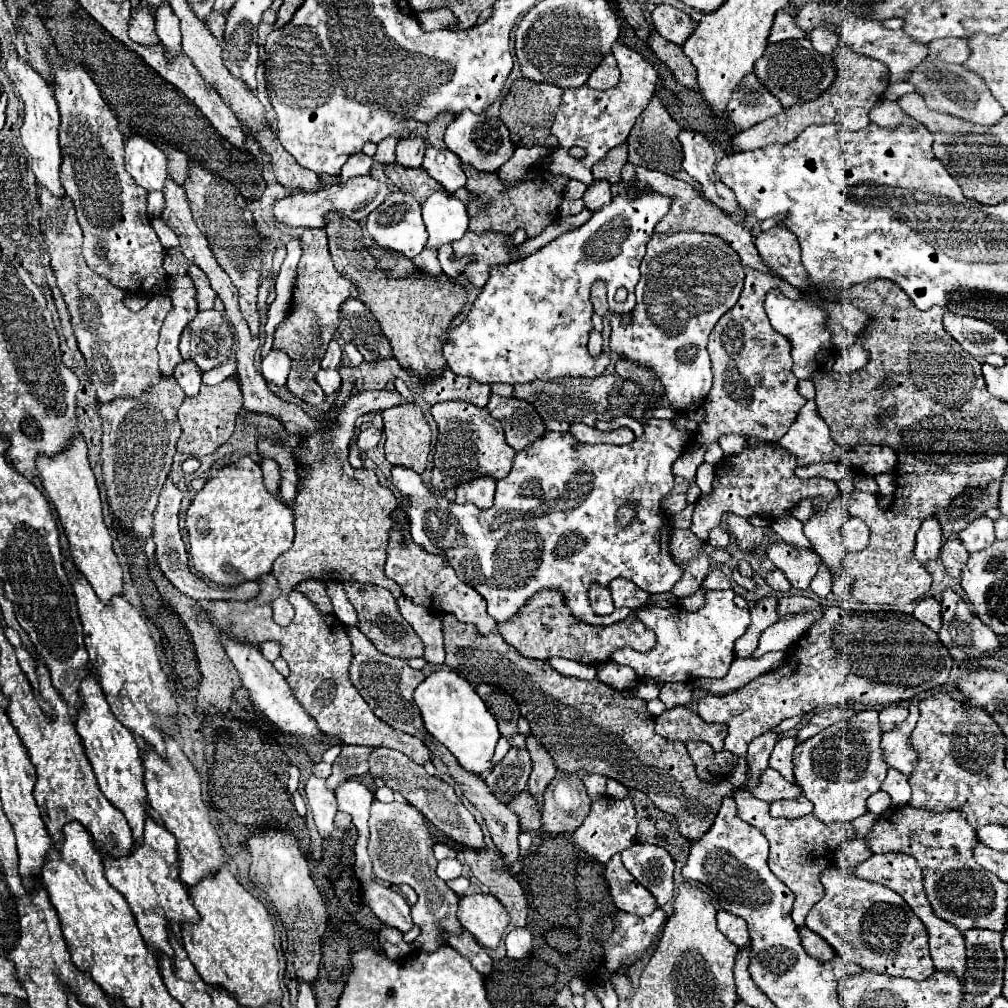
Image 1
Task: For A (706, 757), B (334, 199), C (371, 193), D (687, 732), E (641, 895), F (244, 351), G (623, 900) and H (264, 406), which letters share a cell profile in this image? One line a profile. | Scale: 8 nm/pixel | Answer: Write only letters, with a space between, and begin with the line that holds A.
A
B C
D
E G
F H

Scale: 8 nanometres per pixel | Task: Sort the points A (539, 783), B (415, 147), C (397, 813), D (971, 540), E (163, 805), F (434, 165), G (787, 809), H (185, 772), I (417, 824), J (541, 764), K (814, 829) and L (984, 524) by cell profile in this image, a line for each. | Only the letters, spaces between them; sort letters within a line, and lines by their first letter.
A J
B
C I
D L
E H
F
G
K

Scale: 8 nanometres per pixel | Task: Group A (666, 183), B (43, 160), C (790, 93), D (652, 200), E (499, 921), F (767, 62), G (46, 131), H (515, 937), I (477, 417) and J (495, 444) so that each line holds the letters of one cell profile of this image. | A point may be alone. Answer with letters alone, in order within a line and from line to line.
A
B G
C F
D
E
H
I J

